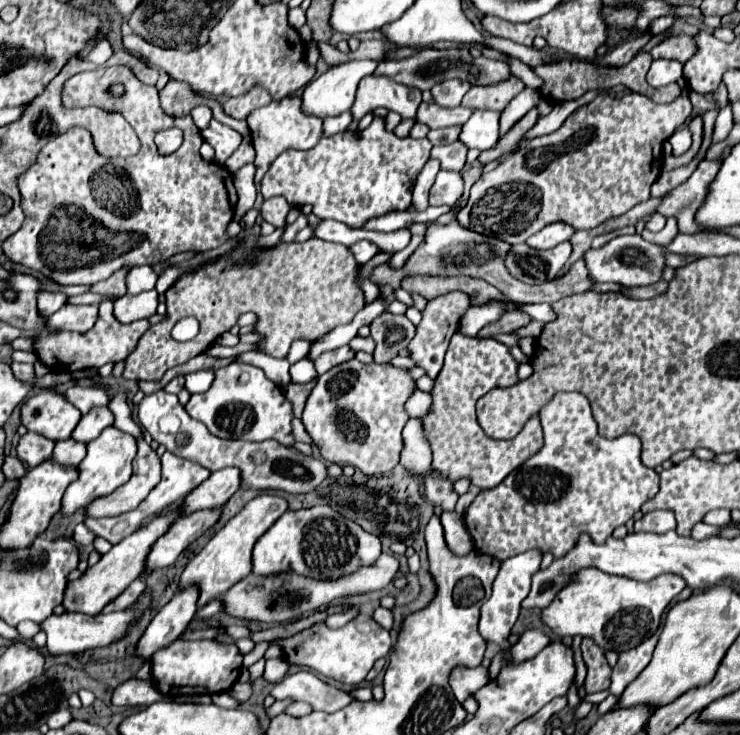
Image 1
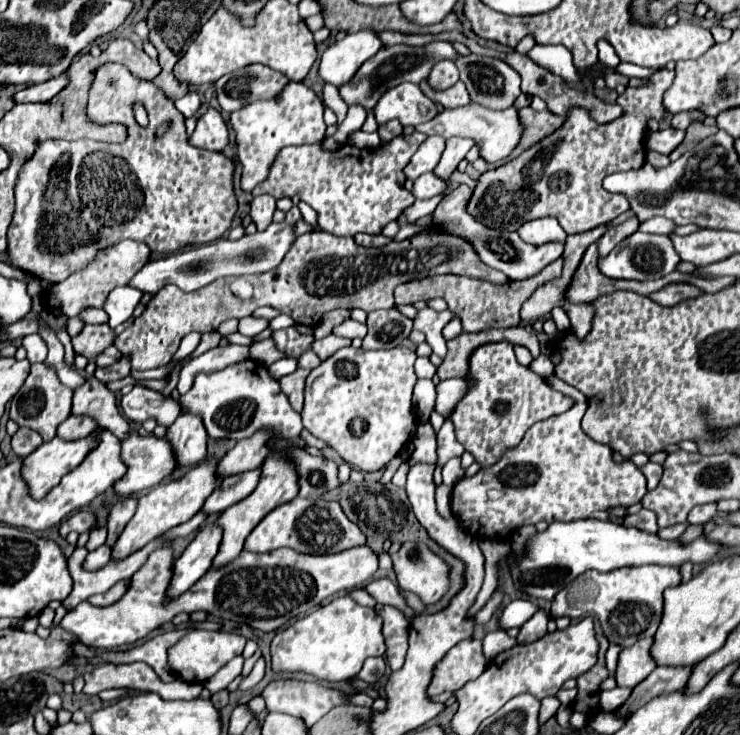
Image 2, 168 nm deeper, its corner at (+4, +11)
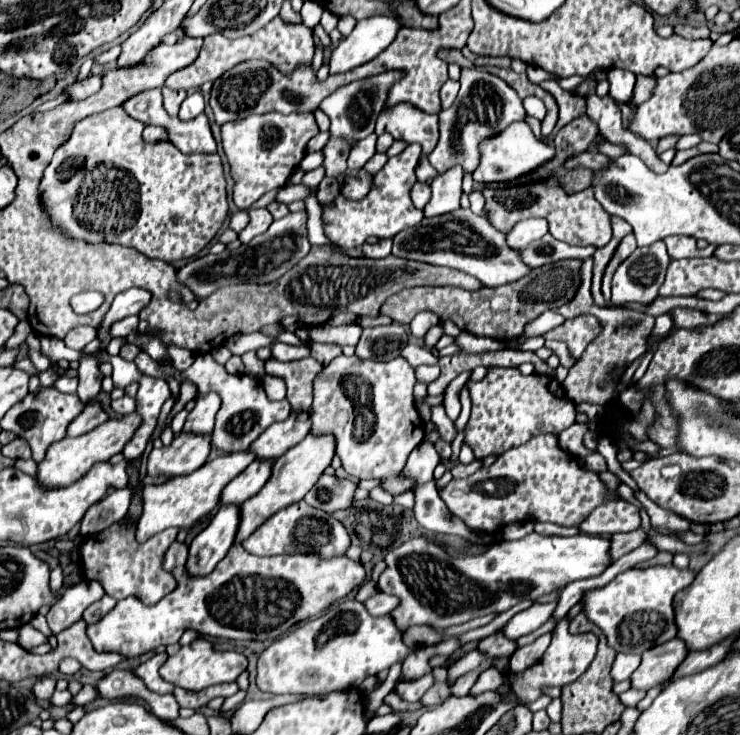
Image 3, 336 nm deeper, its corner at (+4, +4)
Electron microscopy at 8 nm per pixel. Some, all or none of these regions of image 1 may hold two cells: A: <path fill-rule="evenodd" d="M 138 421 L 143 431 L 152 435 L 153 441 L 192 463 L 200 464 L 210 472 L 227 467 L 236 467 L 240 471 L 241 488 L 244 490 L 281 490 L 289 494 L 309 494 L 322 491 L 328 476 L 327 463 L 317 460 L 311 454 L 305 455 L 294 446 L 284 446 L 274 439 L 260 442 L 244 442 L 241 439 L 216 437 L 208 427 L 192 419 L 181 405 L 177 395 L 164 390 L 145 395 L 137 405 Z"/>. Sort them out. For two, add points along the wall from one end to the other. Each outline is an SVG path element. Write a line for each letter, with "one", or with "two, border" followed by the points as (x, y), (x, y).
A: one

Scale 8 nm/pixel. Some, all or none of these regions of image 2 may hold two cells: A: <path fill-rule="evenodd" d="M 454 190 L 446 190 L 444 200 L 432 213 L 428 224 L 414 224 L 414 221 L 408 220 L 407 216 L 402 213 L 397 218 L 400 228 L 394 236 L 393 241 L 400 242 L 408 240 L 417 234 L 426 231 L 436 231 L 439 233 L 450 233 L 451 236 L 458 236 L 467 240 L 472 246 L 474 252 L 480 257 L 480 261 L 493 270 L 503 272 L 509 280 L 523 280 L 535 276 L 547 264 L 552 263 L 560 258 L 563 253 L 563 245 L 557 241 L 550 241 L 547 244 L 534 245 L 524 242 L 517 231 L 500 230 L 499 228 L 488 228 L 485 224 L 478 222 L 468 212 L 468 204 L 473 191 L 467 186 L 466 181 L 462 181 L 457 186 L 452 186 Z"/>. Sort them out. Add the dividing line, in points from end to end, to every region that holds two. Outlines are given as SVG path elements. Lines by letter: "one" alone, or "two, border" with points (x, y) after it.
A: one

